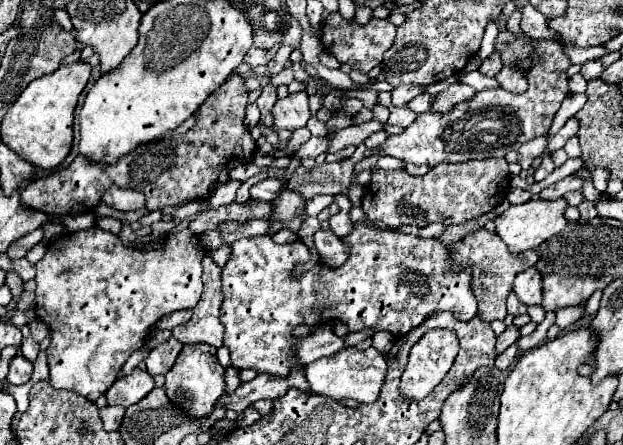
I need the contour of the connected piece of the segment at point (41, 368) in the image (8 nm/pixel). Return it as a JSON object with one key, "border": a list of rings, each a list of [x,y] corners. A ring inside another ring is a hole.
{"border":[[[43,350],[39,352],[37,362],[33,366],[35,366],[35,370],[33,370],[31,382],[39,382],[39,380],[47,380],[49,378],[49,372],[47,372],[47,354]]]}

